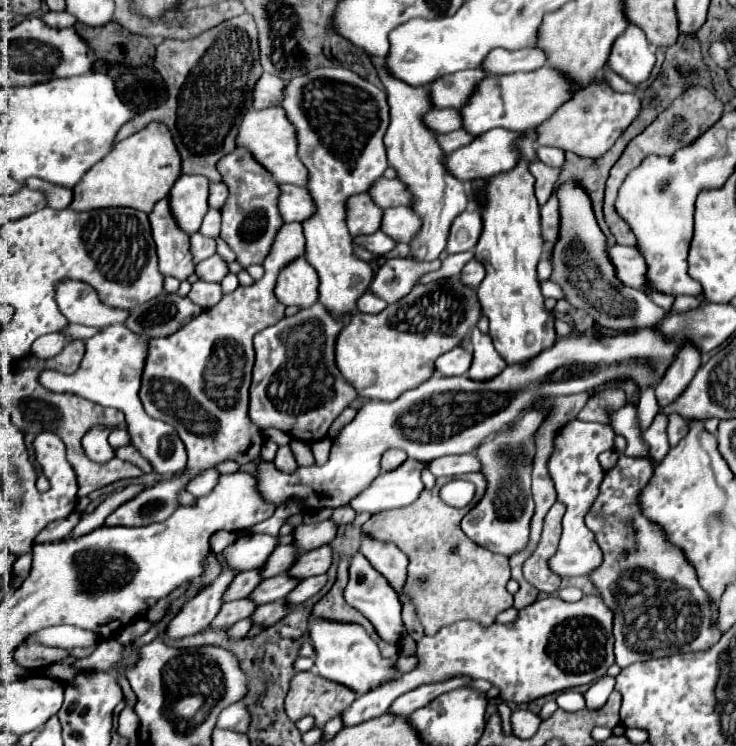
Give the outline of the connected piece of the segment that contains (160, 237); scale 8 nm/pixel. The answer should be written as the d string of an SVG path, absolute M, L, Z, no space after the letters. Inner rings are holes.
M167 198L155 204L155 208L149 212L149 222L157 244L161 274L187 280L195 272L193 256L189 250L189 234L179 230L175 218L171 218Z

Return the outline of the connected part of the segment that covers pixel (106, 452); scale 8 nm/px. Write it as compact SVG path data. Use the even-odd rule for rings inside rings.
M103 425L93 426L93 428L83 436L83 440L81 440L83 450L85 450L85 454L87 454L93 462L107 462L107 460L111 460L111 458L115 456L113 448L111 448L109 442L107 442L107 438L109 438L109 434L111 434L113 428L114 427L106 427Z

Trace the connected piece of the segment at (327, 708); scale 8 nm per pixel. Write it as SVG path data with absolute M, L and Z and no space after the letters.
M297 672L291 680L291 688L289 688L289 694L285 698L285 710L293 722L297 722L303 716L313 716L315 726L323 728L327 724L327 720L343 714L343 710L353 700L355 700L355 693L346 686L325 678L319 678L319 674L315 674L315 672Z

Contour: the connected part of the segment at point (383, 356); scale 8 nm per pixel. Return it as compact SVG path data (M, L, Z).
M455 278L441 280L441 288L439 282L415 286L405 298L401 298L397 304L387 306L383 312L375 316L361 312L351 316L349 324L341 330L337 338L335 346L337 368L341 370L345 380L355 386L361 398L391 402L399 398L399 394L403 394L405 390L413 390L415 386L431 378L435 374L435 358L439 358L441 354L445 354L455 346L461 346L461 342L469 338L471 330L477 326L479 318L481 318L481 306L475 290L471 290L471 286L455 282Z

